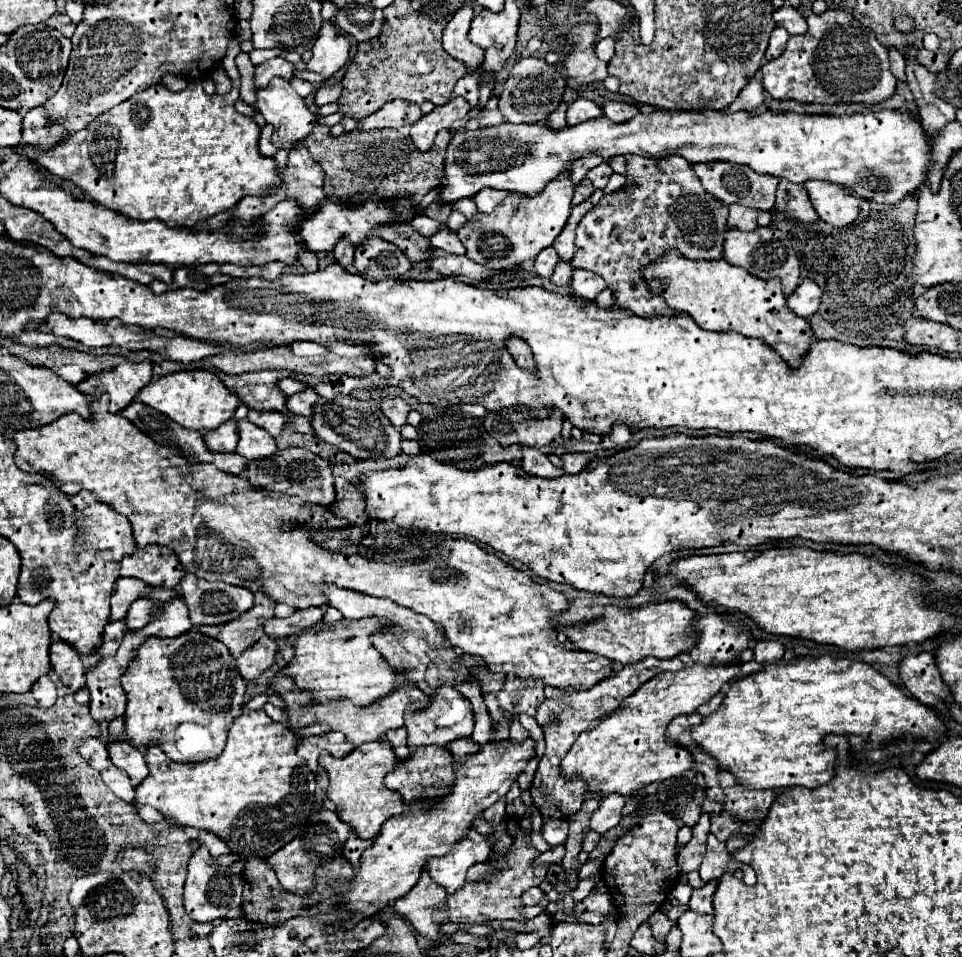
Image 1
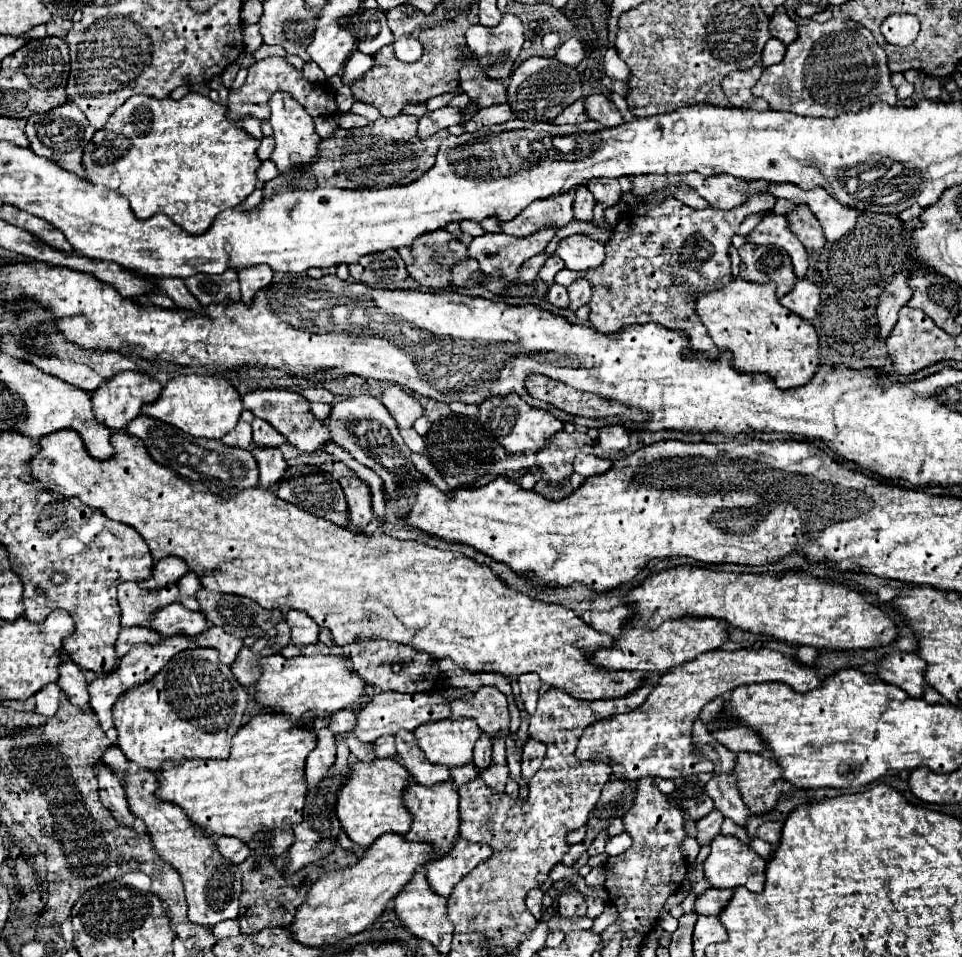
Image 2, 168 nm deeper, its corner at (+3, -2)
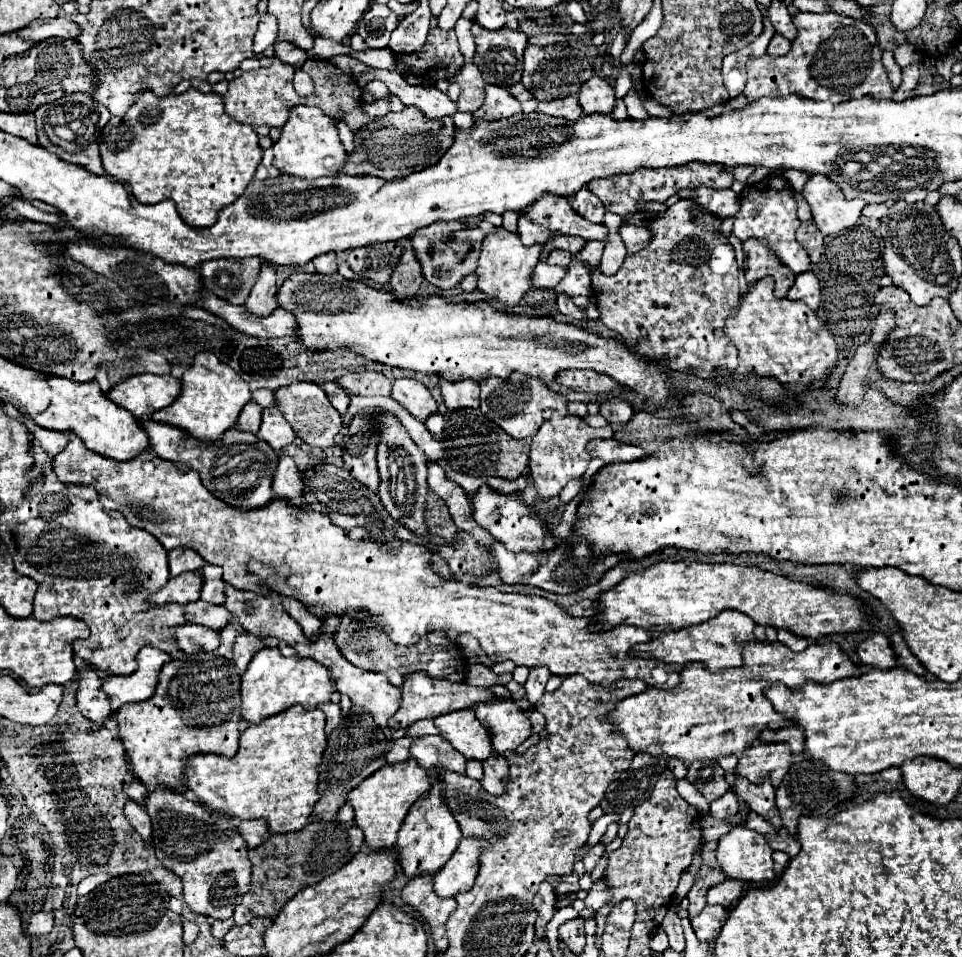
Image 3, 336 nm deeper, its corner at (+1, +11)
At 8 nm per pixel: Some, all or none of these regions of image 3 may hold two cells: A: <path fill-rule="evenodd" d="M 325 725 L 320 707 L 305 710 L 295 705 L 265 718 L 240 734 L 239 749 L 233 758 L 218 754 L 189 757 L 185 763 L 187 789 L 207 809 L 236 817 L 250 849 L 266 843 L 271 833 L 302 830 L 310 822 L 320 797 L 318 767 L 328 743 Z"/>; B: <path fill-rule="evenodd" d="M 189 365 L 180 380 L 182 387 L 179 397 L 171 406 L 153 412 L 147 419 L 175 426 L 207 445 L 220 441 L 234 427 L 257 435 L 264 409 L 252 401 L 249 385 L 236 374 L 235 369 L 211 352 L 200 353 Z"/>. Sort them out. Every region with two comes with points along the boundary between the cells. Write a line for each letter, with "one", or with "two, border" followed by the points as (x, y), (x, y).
A: two, border (239, 821), (263, 818), (272, 832)
B: two, border (251, 401), (240, 410), (234, 426)

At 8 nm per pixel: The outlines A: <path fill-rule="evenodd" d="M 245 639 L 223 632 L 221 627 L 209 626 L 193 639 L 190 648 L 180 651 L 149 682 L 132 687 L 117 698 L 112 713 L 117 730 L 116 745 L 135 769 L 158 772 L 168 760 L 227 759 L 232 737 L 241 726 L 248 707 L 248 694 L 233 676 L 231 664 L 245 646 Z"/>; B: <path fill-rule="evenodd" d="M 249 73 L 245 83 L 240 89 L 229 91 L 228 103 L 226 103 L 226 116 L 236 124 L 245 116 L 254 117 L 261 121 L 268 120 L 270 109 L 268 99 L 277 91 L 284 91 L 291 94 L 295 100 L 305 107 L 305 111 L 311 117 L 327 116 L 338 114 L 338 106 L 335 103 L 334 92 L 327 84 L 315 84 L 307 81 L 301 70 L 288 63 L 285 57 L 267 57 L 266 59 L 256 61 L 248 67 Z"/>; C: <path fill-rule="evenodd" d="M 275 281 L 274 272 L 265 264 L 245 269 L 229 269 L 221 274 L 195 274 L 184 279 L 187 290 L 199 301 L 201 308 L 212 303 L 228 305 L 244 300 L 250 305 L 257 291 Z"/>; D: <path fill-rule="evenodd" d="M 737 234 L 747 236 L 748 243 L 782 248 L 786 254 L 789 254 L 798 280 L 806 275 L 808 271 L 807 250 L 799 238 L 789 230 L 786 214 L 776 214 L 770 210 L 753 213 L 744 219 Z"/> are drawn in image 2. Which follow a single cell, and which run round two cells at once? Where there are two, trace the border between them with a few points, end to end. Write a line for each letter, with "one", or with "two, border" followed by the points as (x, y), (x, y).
A: two, border (193, 645), (212, 646), (216, 650), (219, 660), (229, 666)
B: one
C: two, border (236, 270), (238, 285), (240, 299)
D: two, border (771, 211), (758, 223), (747, 236)

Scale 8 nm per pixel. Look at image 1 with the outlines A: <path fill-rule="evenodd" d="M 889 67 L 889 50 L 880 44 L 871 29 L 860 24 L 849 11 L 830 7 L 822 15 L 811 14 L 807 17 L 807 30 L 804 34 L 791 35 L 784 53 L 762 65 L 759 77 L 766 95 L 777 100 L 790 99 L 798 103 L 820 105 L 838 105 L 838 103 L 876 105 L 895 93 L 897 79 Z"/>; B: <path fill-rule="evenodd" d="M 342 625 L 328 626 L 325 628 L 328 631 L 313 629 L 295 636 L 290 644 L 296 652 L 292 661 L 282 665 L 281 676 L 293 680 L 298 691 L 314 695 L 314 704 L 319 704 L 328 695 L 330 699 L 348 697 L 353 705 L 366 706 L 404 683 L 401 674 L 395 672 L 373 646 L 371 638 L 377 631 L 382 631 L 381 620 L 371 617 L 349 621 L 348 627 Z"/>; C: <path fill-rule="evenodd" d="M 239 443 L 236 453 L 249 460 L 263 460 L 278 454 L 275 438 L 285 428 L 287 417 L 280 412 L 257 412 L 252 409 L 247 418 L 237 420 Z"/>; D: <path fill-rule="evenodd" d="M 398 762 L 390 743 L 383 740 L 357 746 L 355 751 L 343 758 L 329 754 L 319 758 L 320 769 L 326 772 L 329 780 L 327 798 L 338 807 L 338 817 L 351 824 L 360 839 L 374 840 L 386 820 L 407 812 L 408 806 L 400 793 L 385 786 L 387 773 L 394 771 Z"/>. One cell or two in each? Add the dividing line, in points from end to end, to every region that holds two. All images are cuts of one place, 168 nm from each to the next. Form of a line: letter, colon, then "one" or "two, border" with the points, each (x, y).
A: one
B: one
C: two, border (247, 417), (252, 423), (260, 426), (275, 437)
D: one

